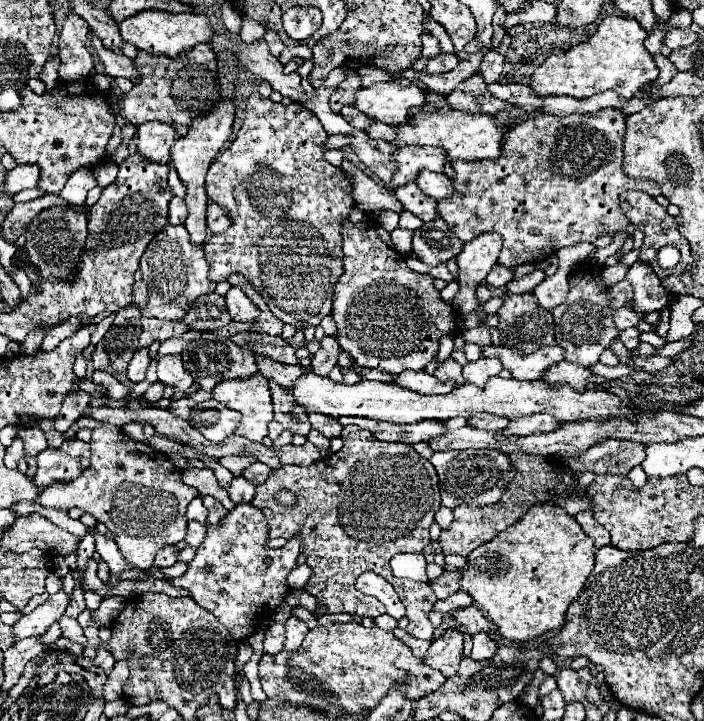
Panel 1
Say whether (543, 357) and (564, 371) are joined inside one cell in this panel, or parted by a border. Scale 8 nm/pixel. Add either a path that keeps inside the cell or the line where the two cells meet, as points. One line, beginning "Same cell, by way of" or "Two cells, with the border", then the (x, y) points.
Two cells, with the border (543, 379), (543, 377), (546, 375), (546, 372), (551, 367), (553, 367), (554, 364), (558, 364), (558, 362), (562, 362), (562, 360), (565, 359)

